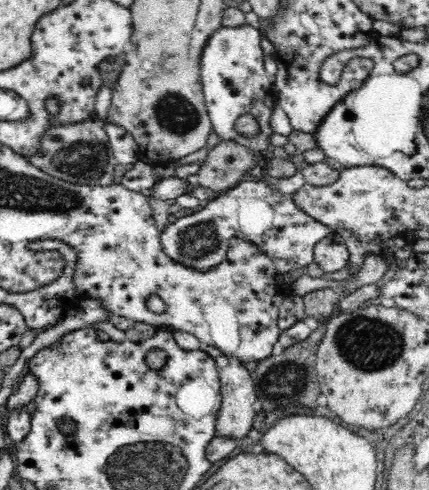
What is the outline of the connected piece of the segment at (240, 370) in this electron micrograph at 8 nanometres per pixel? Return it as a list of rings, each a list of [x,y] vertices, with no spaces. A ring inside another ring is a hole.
[[[221,355],[215,359],[221,385],[222,401],[217,421],[215,435],[242,439],[250,433],[254,421],[255,411],[252,405],[256,403],[255,385],[251,376],[251,367],[236,359],[233,355]]]

